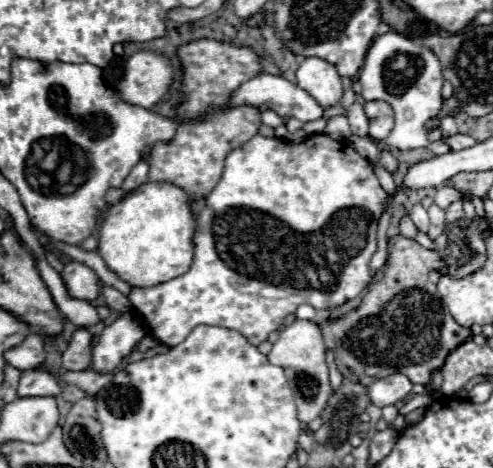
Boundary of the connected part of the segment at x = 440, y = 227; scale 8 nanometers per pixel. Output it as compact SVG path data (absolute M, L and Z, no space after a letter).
M432 204L428 208L428 214L430 214L430 232L428 232L428 236L438 238L446 230L446 212L442 208L438 208L436 204Z

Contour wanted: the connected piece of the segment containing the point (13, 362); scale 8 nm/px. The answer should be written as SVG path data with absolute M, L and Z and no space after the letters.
M34 332L28 334L20 346L8 350L8 354L6 354L8 364L14 368L20 368L20 370L30 370L30 368L42 364L44 358L46 358L46 338L42 334L34 334Z

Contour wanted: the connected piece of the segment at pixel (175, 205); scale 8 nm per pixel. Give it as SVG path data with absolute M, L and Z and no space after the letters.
M146 182L108 208L98 252L108 268L130 286L156 286L188 272L194 260L194 232L190 196L172 182Z

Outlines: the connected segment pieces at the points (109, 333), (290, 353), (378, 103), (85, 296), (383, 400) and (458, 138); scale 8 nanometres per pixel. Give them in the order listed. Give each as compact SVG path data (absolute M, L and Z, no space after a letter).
M130 312L122 314L118 320L104 328L100 342L92 350L90 368L100 374L114 372L118 364L136 348L136 344L144 336L146 336L144 324Z
M296 320L294 324L280 330L280 336L268 354L268 360L272 364L282 366L284 370L292 370L288 372L288 384L294 392L300 422L310 422L318 418L328 402L328 396L332 394L324 352L326 352L326 346L324 346L320 326L310 320Z
M372 100L364 104L364 110L370 120L370 136L376 140L384 140L394 126L394 112L384 100Z
M68 262L64 266L62 278L66 282L66 290L70 296L78 298L78 300L96 300L96 296L102 292L100 290L100 280L96 276L96 272L82 264L82 262Z
M392 374L388 378L380 378L370 386L370 400L376 406L388 406L388 404L396 404L398 400L408 398L412 392L412 382L408 376L404 374Z
M454 134L454 136L448 136L448 138L442 138L444 144L450 146L452 152L460 152L460 150L466 150L470 146L476 144L476 140L472 136L466 136L466 134Z

